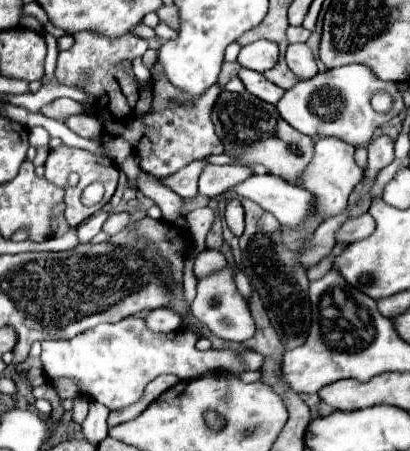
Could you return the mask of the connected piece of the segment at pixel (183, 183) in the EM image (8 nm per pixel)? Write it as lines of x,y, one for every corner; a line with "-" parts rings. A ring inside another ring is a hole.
205,160
191,162
191,164
185,166
183,170
179,170
177,174
165,178
163,184
169,186
173,192
177,192
181,198
193,198
193,196
197,194
197,180
199,180
199,174
203,172
205,166
207,166

